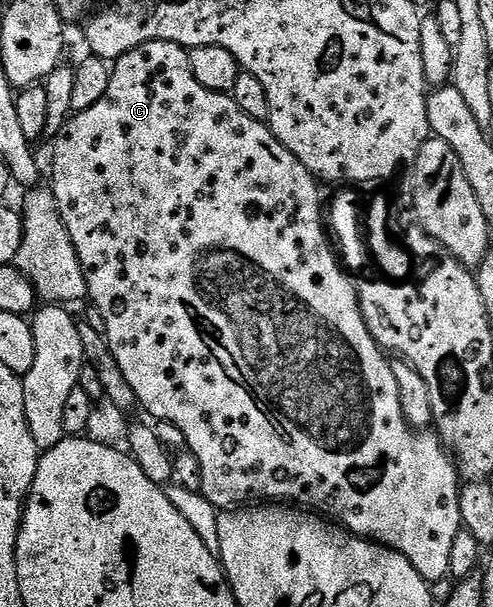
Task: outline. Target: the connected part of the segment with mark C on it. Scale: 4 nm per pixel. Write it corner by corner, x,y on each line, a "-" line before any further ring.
149,42
140,48
132,48
132,52
116,59
108,80
108,92
104,92
104,97
101,100
96,100
96,104
92,104
92,108
70,114
66,123
63,124
62,131
52,139
52,146
54,146
54,155
50,158
50,170
48,166
48,182
50,178
49,185
53,189
58,211
68,228
68,236
72,236
76,256
80,260
82,270
86,273
86,294
88,298
91,298
92,306
99,309
100,315
104,318
105,335
112,348
112,356
116,356
116,364
120,364
120,372
124,372
124,380
128,380
128,384
132,384
132,392
138,397
138,406
141,409
146,409
152,417
159,418
162,422
171,422
182,433
183,440
190,445
190,450
194,453
199,468
202,469
200,492
203,496
213,506
219,508
234,508
239,504
253,503
255,500
281,500
286,504
297,504
299,507
309,508
311,511
341,524
350,533
357,534
359,538
369,538
383,546
390,547
391,550
400,552
412,564
412,568
416,568
416,572
420,572
420,576
426,582
437,584
442,577
445,579
450,572
448,560
452,557
452,544
459,532
464,529
460,516
460,496
458,495
460,475
455,459
437,433
415,432
406,423
404,408
400,406
400,388
396,384
391,359
388,357
387,351
378,345
372,332
368,332
368,324
364,322
358,299
358,286
355,283
350,283
353,282
351,275
346,273
335,247
333,250
329,240
326,239
327,227
324,225
322,198
318,195
319,183
314,175
308,172
308,168
304,168
304,164
300,164
300,160
296,160
296,156
292,156
292,152
288,152
288,148
284,148
284,144
280,144
280,140
270,131
269,125
260,120
252,120
252,116
247,116
240,108
240,104
236,104
230,94
217,94
204,88
204,84
200,84
200,80
196,80
196,76
192,76
192,64
187,47
177,46
175,42

